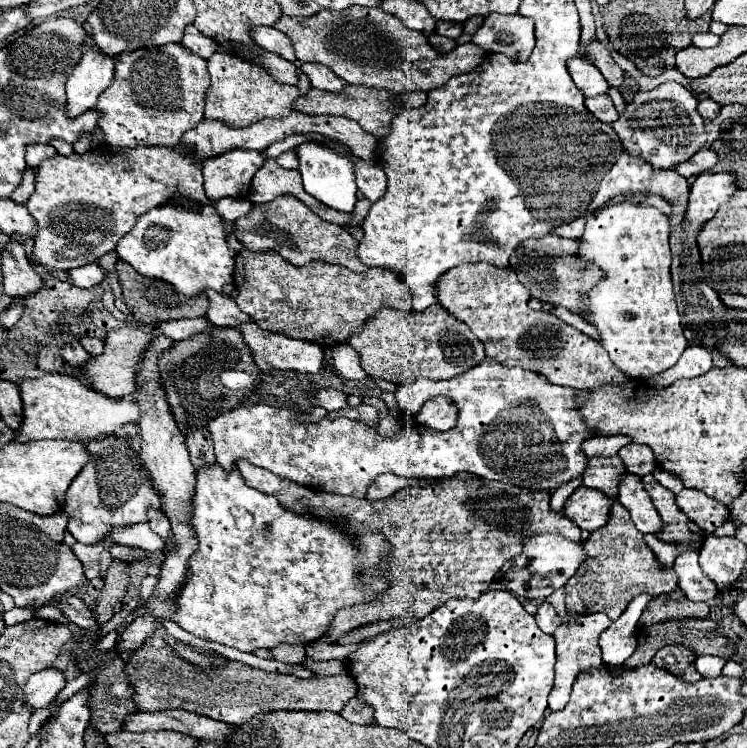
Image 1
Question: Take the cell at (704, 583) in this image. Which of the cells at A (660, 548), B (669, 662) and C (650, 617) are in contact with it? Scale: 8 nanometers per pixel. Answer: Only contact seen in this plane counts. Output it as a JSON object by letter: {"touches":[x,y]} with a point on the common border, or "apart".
{"A":{"touches":[678,554]},"B":"apart","C":{"touches":[691,599]}}

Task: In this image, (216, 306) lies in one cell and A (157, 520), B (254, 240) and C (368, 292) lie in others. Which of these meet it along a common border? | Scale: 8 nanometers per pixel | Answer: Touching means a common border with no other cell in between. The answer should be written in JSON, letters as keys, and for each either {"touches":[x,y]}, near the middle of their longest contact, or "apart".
{"A":"apart","B":"apart","C":{"touches":[240,309]}}

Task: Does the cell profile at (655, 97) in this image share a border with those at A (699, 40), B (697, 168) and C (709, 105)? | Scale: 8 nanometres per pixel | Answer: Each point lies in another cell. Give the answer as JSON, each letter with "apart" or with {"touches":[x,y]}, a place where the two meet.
{"A":"apart","B":{"touches":[689,158]},"C":{"touches":[699,112]}}

